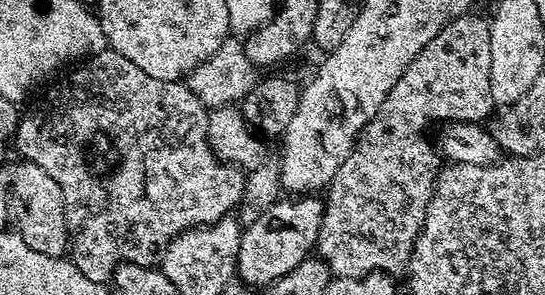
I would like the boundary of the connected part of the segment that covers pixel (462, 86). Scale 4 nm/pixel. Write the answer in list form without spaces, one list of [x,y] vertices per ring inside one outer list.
[[[473,16],[456,17],[443,31],[439,31],[439,35],[435,35],[435,39],[431,39],[431,43],[427,43],[427,47],[423,47],[423,51],[419,51],[419,55],[409,64],[405,74],[395,83],[395,87],[391,87],[391,91],[387,95],[387,99],[383,99],[379,111],[365,124],[363,131],[357,136],[357,144],[347,155],[343,167],[339,167],[339,171],[333,176],[333,182],[327,186],[327,192],[323,197],[325,213],[321,217],[321,230],[317,236],[315,253],[320,260],[325,262],[334,278],[360,279],[370,275],[394,275],[393,273],[399,272],[400,269],[402,272],[408,266],[409,257],[413,254],[413,245],[417,241],[417,236],[421,234],[421,228],[425,226],[427,207],[433,198],[433,187],[437,184],[437,175],[443,165],[434,142],[432,145],[425,138],[425,128],[435,124],[436,121],[441,121],[440,123],[456,123],[458,121],[481,123],[484,122],[483,119],[489,112],[494,112],[495,106],[491,95],[491,35],[488,24]]]

